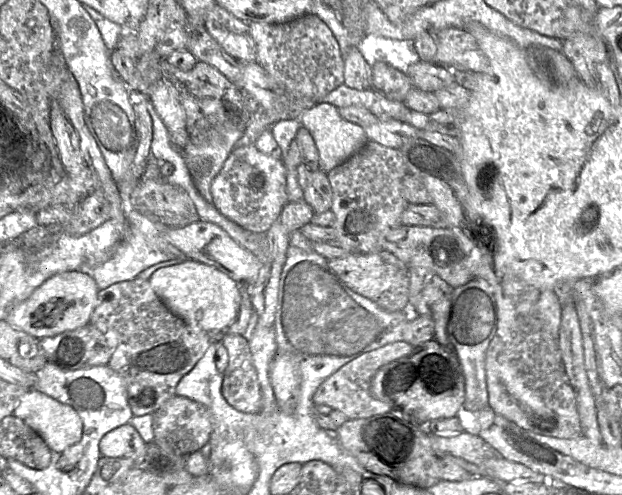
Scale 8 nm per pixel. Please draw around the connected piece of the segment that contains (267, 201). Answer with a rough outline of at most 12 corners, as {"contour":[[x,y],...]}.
{"contour":[[233,149],[212,205],[265,233],[289,201],[284,163]]}

